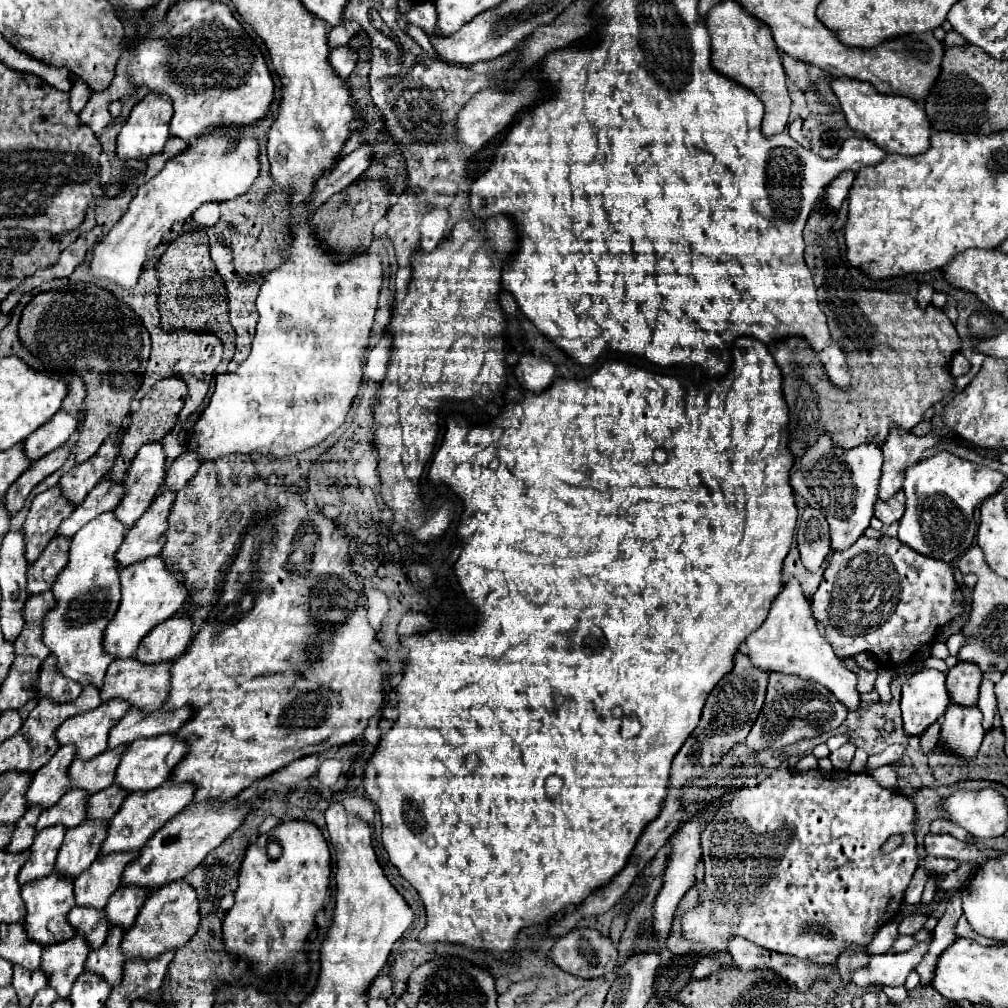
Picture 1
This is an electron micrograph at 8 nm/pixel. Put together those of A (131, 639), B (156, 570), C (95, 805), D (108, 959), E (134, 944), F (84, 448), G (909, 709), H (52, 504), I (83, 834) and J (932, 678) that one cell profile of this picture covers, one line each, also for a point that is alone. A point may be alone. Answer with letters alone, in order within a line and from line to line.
A B
C
D
E
F
G J
H
I

